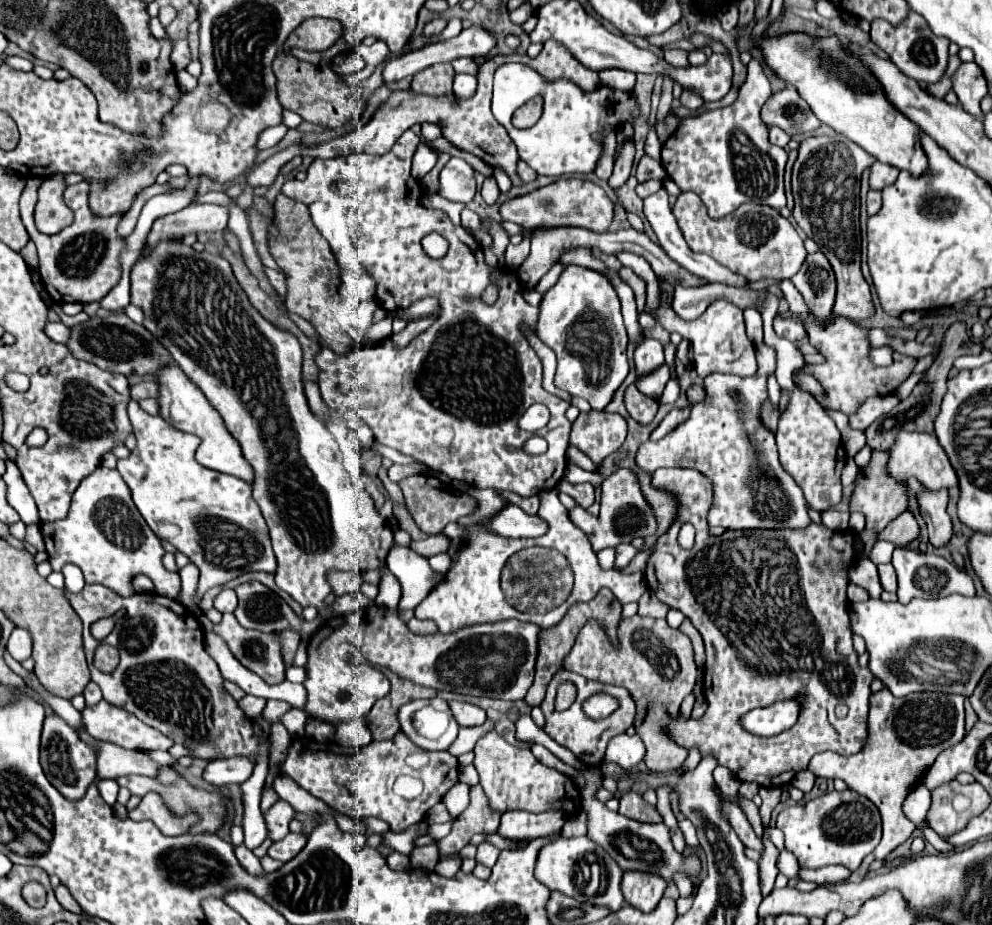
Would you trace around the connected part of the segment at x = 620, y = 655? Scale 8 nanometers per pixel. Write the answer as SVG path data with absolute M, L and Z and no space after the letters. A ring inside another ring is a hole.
M640 615L622 619L618 627L618 637L620 647L614 649L608 643L608 637L600 629L600 625L596 621L588 621L580 631L570 655L566 657L564 667L590 681L626 687L638 707L638 717L634 725L646 745L646 767L652 773L672 773L682 767L688 751L674 745L662 733L660 725L664 725L672 715L678 713L682 699L694 689L694 683L698 679L692 643L684 633L672 629L666 619L650 619Z

